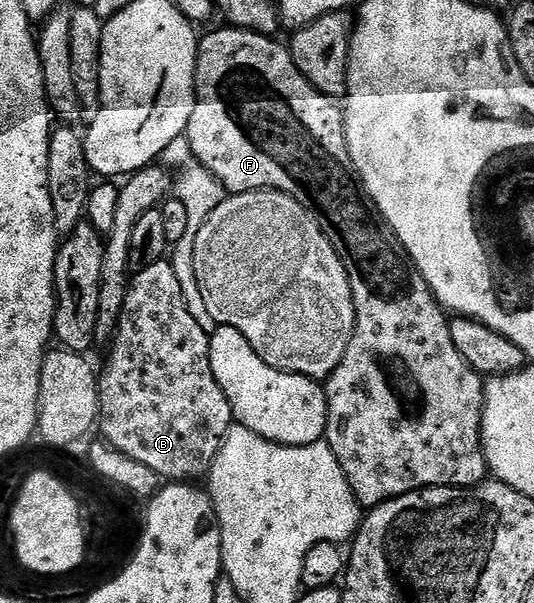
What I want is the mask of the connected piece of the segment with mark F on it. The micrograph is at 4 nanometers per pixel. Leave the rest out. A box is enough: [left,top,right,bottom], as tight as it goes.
[186,28,489,508]

